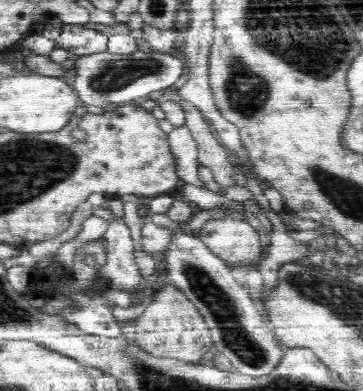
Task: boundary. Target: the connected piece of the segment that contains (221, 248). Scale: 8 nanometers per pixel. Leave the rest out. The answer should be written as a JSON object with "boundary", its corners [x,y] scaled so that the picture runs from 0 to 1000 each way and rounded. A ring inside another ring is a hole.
{"boundary":[[[636,532],[625,537],[647,558],[576,563],[540,604],[570,624],[567,634],[587,652],[603,655],[620,680],[653,685],[708,675],[725,645],[708,586],[669,563],[664,542],[642,542]]]}

